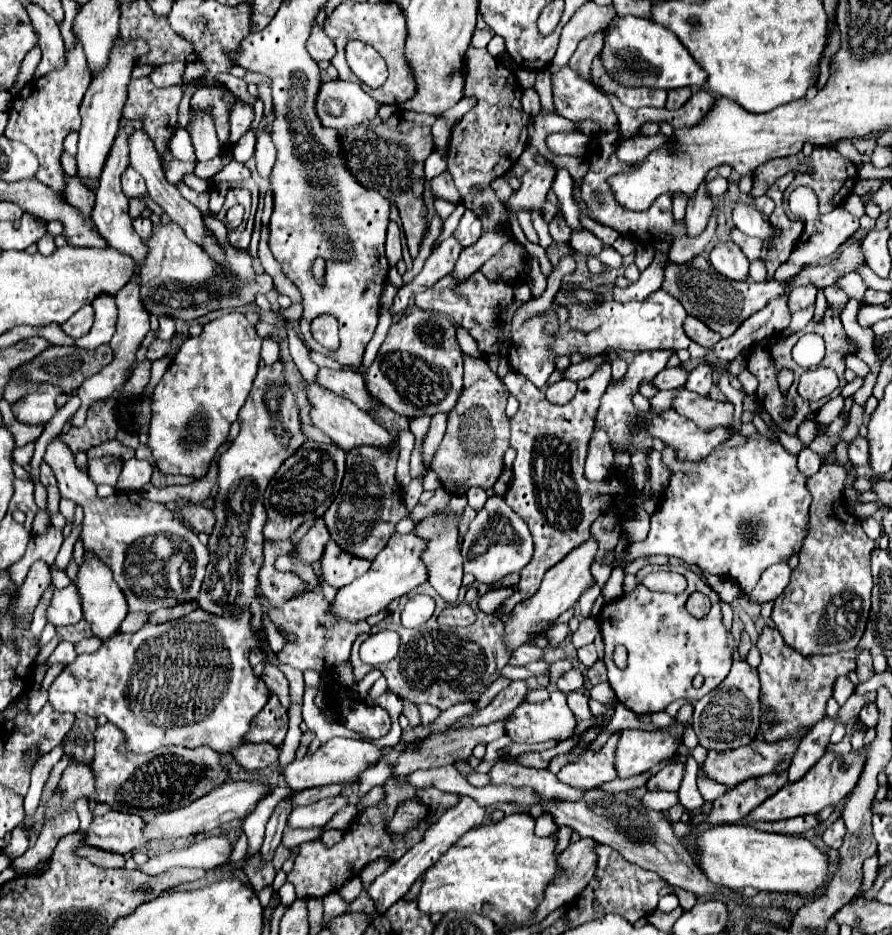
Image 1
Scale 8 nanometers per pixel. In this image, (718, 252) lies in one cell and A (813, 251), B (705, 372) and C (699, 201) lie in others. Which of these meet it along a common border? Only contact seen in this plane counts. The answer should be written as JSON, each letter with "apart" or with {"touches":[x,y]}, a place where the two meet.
{"A":"apart","B":"apart","C":"apart"}

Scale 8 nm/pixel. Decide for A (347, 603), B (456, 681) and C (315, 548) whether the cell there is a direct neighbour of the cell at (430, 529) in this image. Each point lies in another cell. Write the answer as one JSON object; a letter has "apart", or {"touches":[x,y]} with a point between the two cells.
{"A":{"touches":[422,552]},"B":{"touches":[434,589]},"C":"apart"}

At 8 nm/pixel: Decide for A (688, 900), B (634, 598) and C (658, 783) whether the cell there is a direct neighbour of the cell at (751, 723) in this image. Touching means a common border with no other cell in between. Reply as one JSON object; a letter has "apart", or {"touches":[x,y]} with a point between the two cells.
{"A":"apart","B":{"touches":[717,685]},"C":"apart"}

